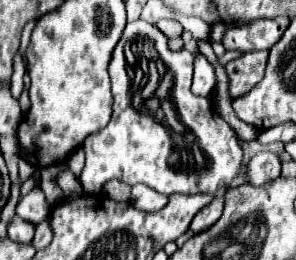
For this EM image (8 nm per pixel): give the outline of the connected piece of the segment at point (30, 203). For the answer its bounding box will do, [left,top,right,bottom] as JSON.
[17,188,49,224]

